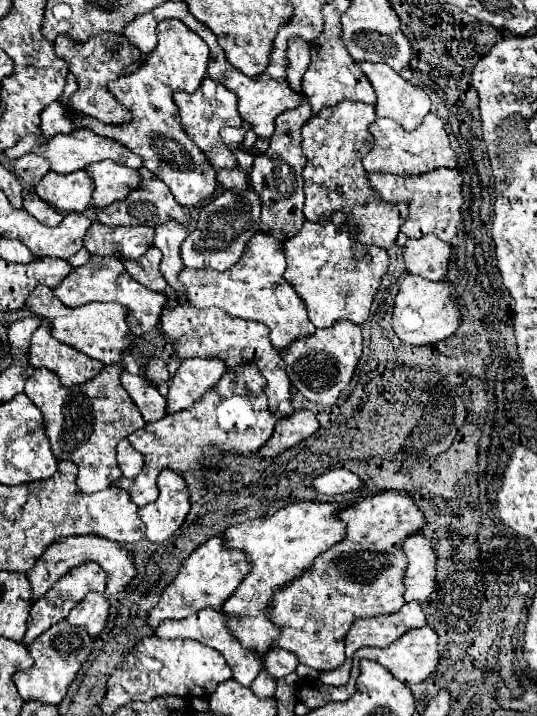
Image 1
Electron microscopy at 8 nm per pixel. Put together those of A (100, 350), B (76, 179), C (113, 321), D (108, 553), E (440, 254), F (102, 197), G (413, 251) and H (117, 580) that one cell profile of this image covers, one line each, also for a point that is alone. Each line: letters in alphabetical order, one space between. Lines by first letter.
A C
B
D H
E G
F

